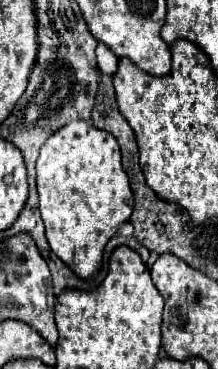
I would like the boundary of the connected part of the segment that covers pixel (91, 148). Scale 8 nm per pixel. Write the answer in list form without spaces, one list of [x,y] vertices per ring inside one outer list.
[[[80,120],[72,122],[60,128],[60,132],[52,134],[44,142],[36,162],[36,170],[38,170],[36,182],[40,194],[40,214],[46,226],[46,238],[52,252],[60,260],[64,260],[64,264],[68,264],[68,268],[72,268],[72,272],[76,272],[80,278],[92,276],[102,266],[104,246],[118,232],[118,228],[124,222],[128,222],[134,208],[130,182],[120,162],[118,140],[110,132],[98,130],[88,122],[80,122]]]

